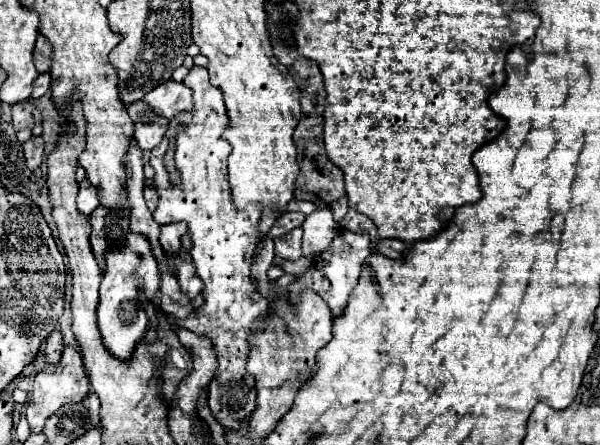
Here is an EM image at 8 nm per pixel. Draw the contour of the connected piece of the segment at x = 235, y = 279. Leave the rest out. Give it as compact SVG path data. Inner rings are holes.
M197 65L189 71L183 83L193 91L193 111L171 119L167 135L151 151L149 165L155 169L153 185L161 195L153 217L159 225L183 221L189 227L193 239L191 257L199 277L205 283L205 305L197 309L195 319L191 317L179 321L179 325L211 337L219 357L219 367L217 377L213 377L209 387L209 409L225 429L237 429L239 423L245 421L255 409L255 381L245 369L245 361L249 359L251 323L265 321L269 311L267 299L255 291L249 277L249 267L259 247L257 223L261 217L261 207L253 205L251 209L237 211L231 203L231 189L227 181L227 155L231 153L231 145L227 139L223 139L227 113L221 91L211 85L207 69ZM171 143L175 143L175 165L181 171L181 185L177 187L169 183L163 165L163 157Z

